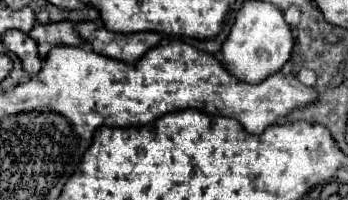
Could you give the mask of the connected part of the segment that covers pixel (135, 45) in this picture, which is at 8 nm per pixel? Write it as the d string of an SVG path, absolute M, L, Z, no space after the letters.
M105 27L97 29L87 41L93 45L95 53L105 57L113 57L125 63L135 63L145 55L151 47L159 43L159 33L113 33Z

